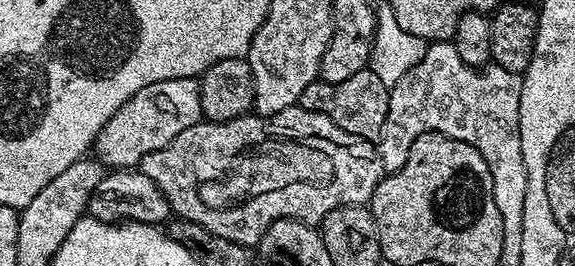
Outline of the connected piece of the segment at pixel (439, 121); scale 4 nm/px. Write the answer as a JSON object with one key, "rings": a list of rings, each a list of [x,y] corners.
{"rings":[[[452,41],[428,43],[425,48],[423,60],[419,60],[419,64],[415,64],[415,68],[411,68],[411,72],[407,72],[407,76],[403,76],[403,80],[399,80],[399,84],[392,86],[389,92],[390,106],[387,110],[387,117],[383,120],[383,127],[380,128],[377,137],[378,154],[385,172],[393,173],[398,171],[399,168],[403,168],[407,162],[408,153],[411,152],[411,146],[419,136],[425,135],[432,130],[440,131],[442,128],[453,128],[449,126],[477,126],[475,145],[478,152],[483,156],[483,160],[487,160],[487,168],[491,172],[491,180],[493,181],[493,194],[497,198],[499,212],[503,216],[503,224],[509,222],[509,224],[513,224],[513,228],[517,230],[517,228],[519,228],[519,214],[523,214],[523,200],[527,192],[527,172],[523,164],[523,148],[521,147],[521,137],[519,136],[519,96],[521,95],[521,80],[522,75],[507,72],[507,68],[499,68],[492,64],[486,64],[480,68],[463,64],[463,60],[459,56],[457,49],[453,46]]]}

